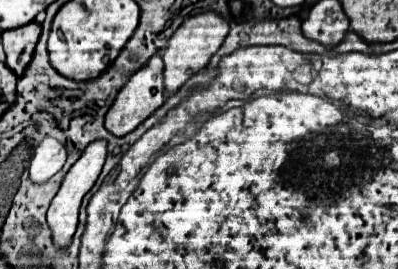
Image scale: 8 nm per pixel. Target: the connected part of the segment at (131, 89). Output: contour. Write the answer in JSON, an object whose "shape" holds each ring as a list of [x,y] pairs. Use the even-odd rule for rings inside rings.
{"shape":[[[152,57],[148,61],[146,67],[138,69],[130,81],[122,87],[122,91],[118,93],[114,105],[110,107],[110,111],[106,113],[106,129],[116,135],[116,137],[124,137],[130,131],[134,131],[144,119],[148,119],[162,103],[164,103],[164,79],[162,79],[162,59]]]}

